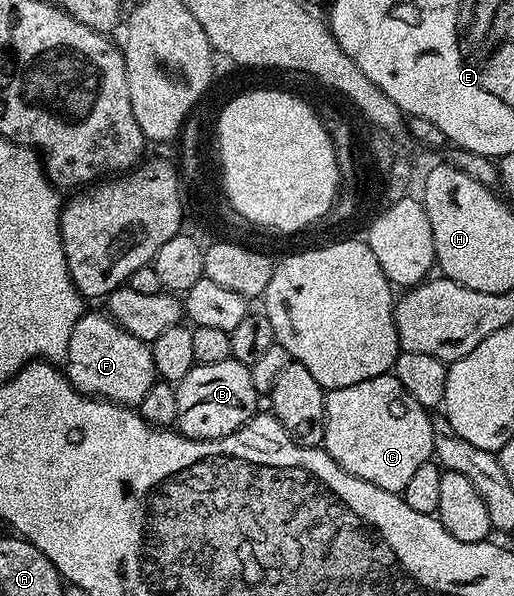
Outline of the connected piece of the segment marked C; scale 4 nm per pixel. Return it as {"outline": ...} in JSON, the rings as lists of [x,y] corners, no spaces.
{"outline":[[[394,373],[373,374],[369,380],[349,384],[349,388],[328,390],[326,396],[322,449],[345,472],[399,494],[417,468],[432,461],[432,415],[401,388]]]}

